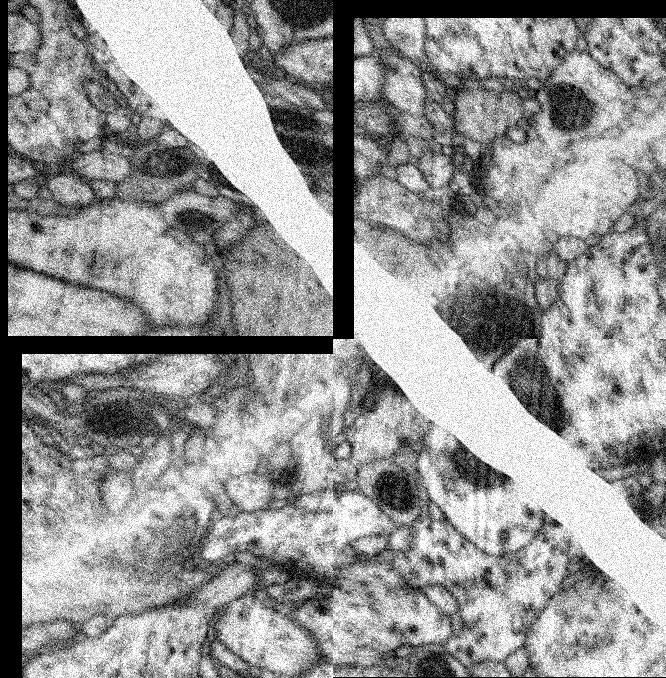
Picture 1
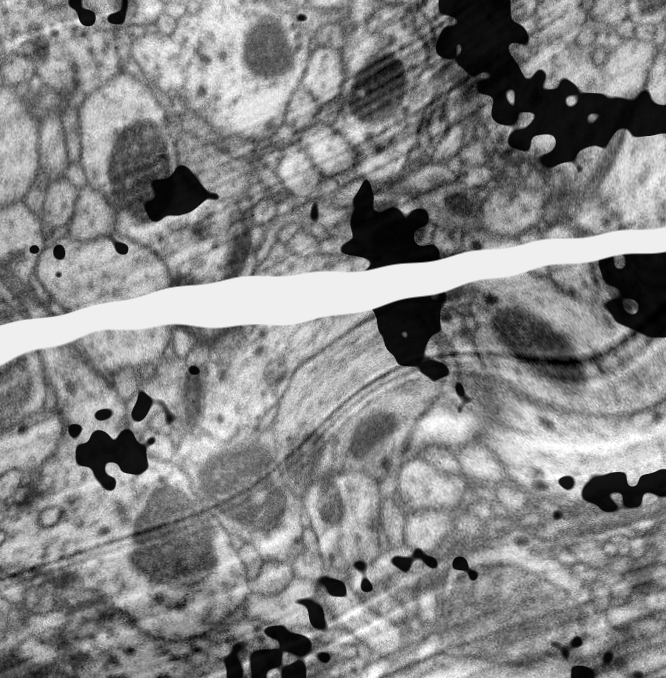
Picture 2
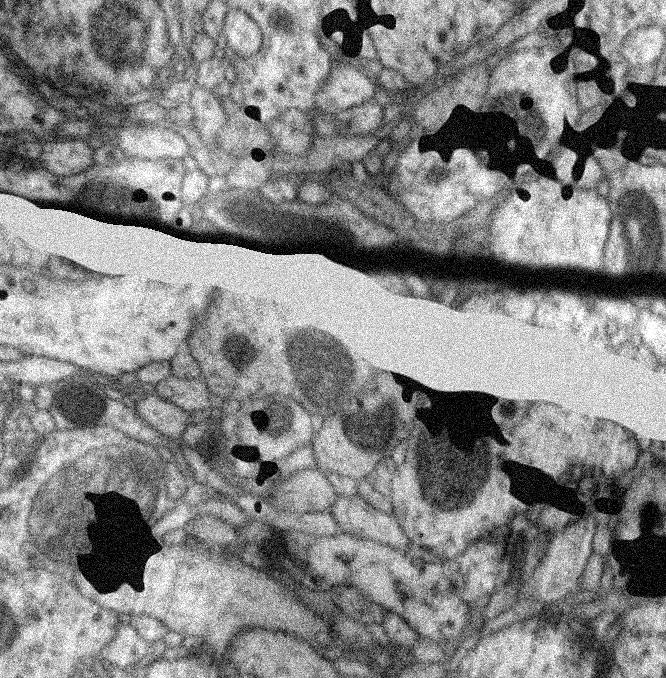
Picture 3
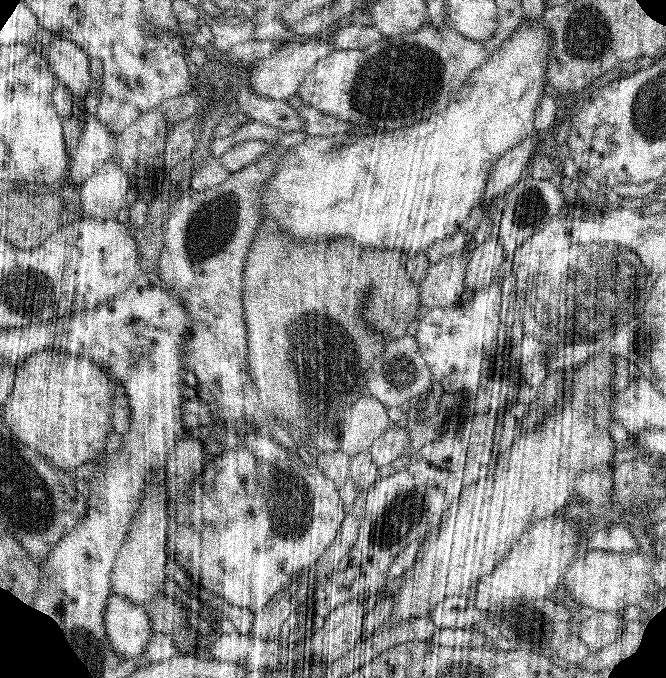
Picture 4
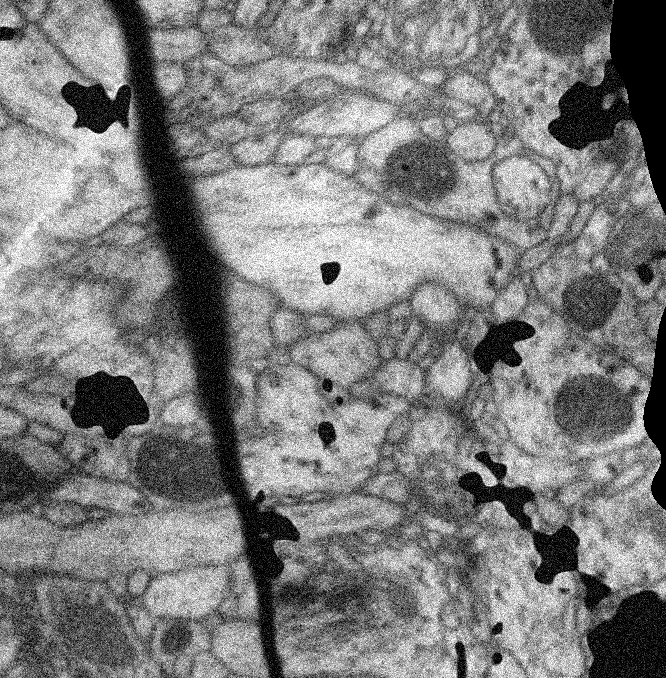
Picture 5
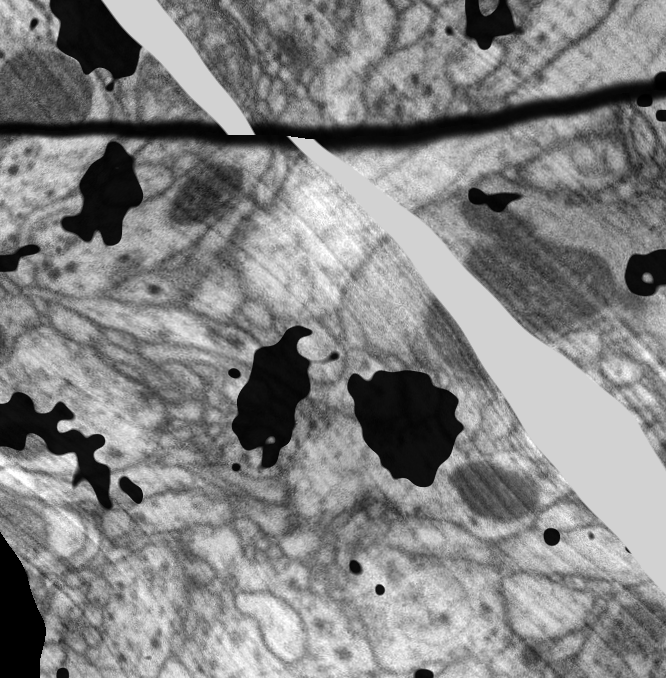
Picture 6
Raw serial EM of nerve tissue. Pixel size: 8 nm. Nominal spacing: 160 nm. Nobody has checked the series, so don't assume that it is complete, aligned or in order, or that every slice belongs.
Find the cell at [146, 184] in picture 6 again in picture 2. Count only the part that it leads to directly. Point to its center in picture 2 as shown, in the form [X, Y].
[570, 272]

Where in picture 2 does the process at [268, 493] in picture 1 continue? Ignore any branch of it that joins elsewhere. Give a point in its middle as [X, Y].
[422, 531]

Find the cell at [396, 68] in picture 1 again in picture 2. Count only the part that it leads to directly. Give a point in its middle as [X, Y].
[296, 175]

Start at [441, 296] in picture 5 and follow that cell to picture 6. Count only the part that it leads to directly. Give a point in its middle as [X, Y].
[222, 292]

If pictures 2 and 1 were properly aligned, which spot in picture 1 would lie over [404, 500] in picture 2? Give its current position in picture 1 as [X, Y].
[249, 467]

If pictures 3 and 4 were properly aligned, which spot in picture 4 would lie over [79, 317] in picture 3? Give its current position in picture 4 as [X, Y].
[469, 137]

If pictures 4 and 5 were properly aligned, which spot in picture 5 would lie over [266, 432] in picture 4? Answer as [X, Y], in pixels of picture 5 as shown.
[153, 278]

